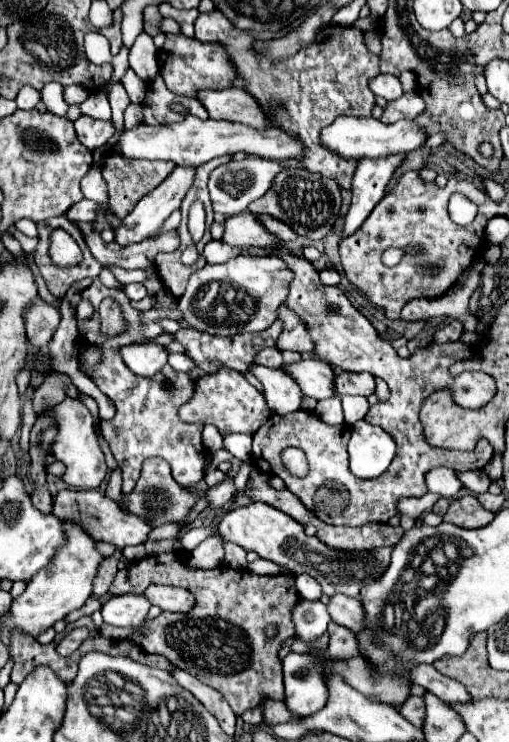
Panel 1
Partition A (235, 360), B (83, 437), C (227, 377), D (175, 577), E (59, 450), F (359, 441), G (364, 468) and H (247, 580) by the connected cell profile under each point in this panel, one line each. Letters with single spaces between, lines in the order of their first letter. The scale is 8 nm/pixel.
A
B E
C
D H
F G

